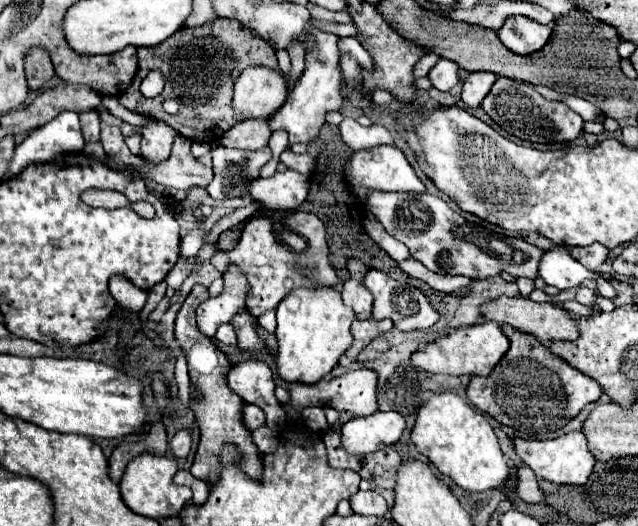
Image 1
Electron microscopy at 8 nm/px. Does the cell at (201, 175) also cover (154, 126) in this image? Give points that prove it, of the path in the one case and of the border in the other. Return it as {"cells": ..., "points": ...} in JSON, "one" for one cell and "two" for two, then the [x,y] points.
{"cells":"two","points":[[144,161],[147,161],[149,164],[156,165],[160,164],[161,162],[167,161],[170,158],[172,152],[175,136],[178,133]]}

